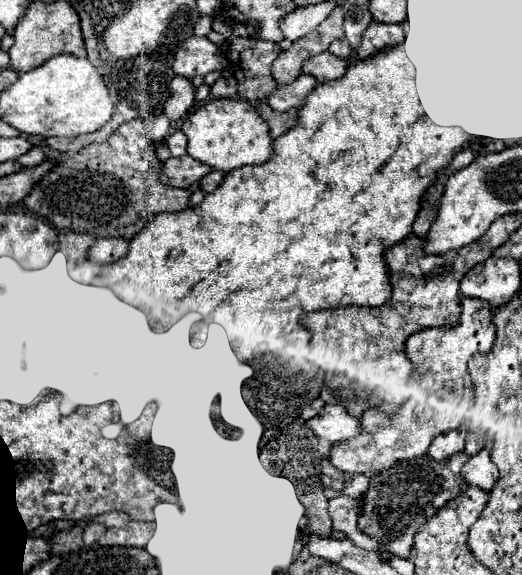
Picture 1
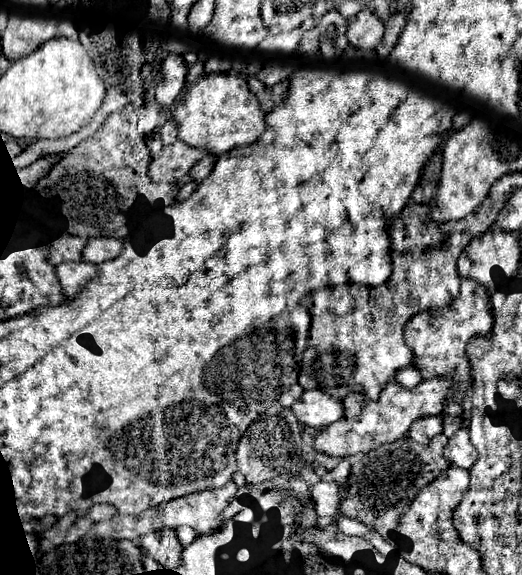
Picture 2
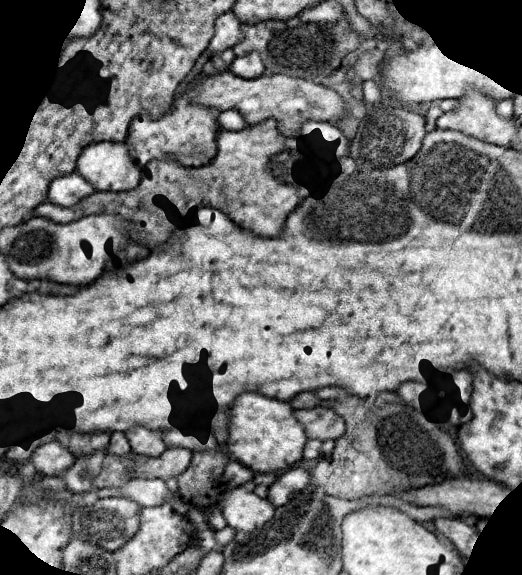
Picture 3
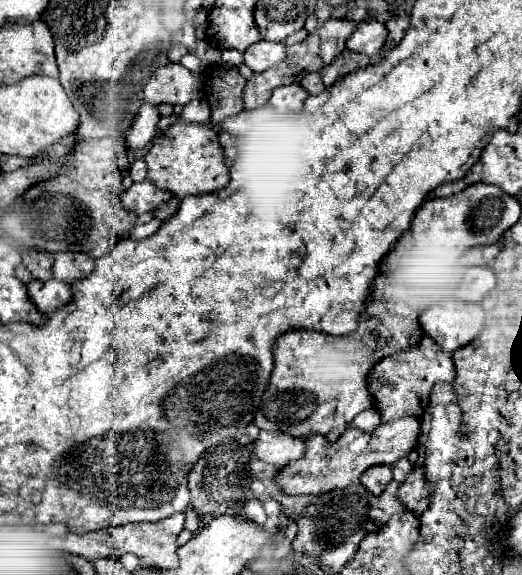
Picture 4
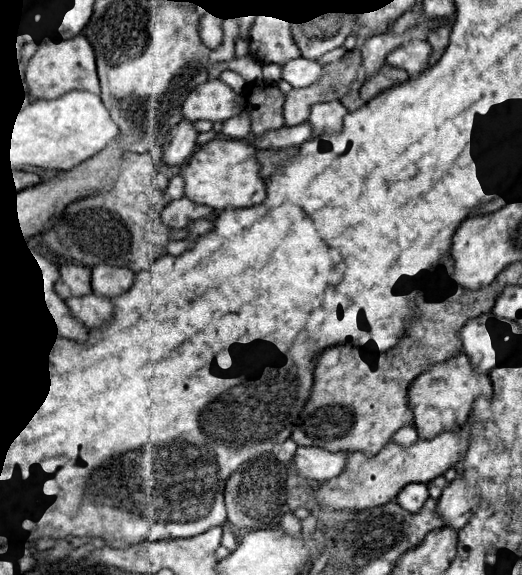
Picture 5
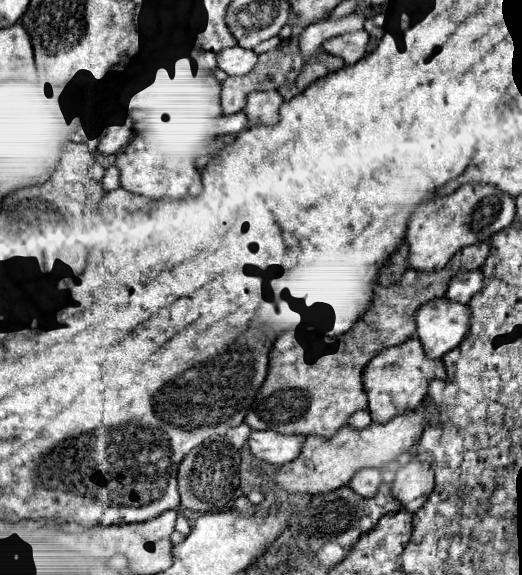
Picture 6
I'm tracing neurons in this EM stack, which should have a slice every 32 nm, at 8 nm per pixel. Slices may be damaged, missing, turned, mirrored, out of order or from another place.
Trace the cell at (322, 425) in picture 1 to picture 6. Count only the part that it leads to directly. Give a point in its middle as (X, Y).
(274, 448)

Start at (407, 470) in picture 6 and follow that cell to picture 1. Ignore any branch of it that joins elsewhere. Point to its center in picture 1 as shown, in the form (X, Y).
(479, 471)

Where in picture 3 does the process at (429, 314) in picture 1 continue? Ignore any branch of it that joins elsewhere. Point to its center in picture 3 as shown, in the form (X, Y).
(257, 175)

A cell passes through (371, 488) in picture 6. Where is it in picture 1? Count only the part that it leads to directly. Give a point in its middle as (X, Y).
(448, 444)

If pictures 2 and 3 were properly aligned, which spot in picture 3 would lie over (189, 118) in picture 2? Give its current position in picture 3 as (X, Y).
(288, 447)

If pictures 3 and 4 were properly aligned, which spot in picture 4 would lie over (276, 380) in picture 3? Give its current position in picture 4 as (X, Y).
(204, 213)

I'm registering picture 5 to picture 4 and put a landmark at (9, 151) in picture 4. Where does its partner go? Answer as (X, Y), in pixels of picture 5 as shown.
(49, 165)

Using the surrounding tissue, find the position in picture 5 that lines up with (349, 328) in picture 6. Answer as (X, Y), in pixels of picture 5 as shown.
(395, 344)

